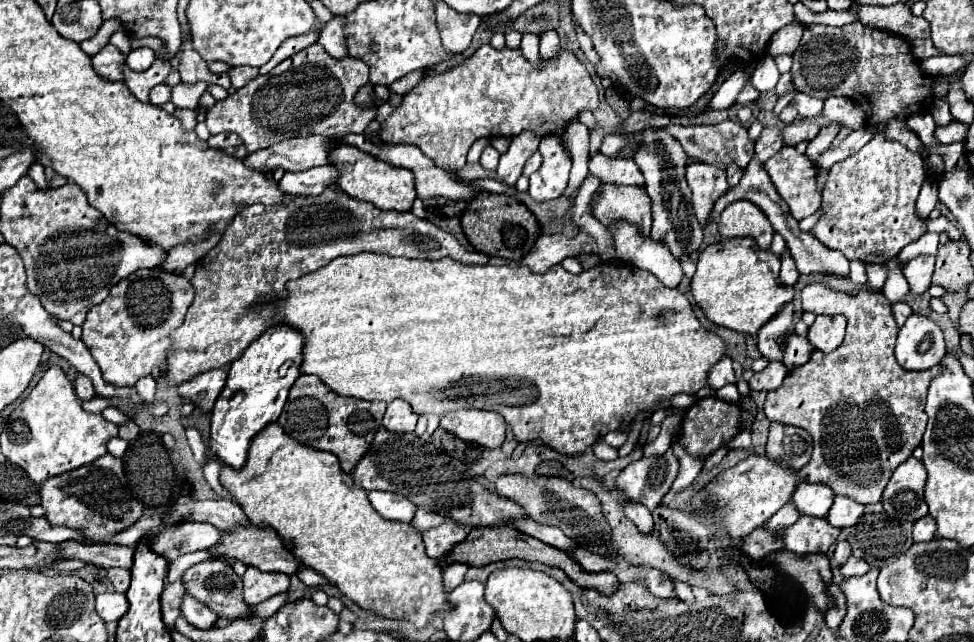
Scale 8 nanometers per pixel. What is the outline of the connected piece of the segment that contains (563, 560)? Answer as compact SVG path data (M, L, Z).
M475 527L475 529L471 529L467 541L459 543L451 551L451 555L447 559L451 563L463 561L463 563L467 563L471 567L483 567L483 565L489 565L493 561L505 561L505 559L539 561L539 563L545 563L545 565L553 565L553 567L563 569L569 575L569 579L573 583L581 585L581 587L595 587L597 591L607 593L607 595L617 589L617 577L613 573L585 573L585 571L581 571L581 567L573 559L569 559L569 555L565 551L555 549L555 547L551 547L551 545L539 541L539 539L533 539L533 537L521 533L521 531L513 529L513 527Z

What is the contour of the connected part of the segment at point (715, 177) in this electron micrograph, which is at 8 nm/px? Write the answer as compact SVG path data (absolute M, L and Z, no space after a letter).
M689 163L687 165L687 183L691 187L693 199L691 205L695 209L695 215L699 223L705 227L711 221L711 211L713 203L725 195L729 189L727 179L725 179L725 169L719 165L709 165L709 163Z

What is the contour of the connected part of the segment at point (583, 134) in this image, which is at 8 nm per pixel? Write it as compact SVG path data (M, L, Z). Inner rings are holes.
M569 123L565 141L573 153L573 167L571 167L571 177L569 177L569 187L567 191L573 193L579 189L583 179L589 175L587 169L587 157L589 157L589 129L583 123Z

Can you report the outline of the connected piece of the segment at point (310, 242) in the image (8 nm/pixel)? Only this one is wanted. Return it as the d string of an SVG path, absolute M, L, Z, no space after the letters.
M325 189L319 197L295 197L287 205L265 207L265 205L249 205L241 209L221 241L195 265L195 275L191 277L191 285L195 289L195 301L189 307L183 325L169 335L173 343L169 345L167 361L163 367L163 377L169 387L191 381L193 377L209 371L221 369L235 359L253 343L265 329L271 325L273 307L255 307L253 303L263 295L283 295L285 283L291 279L299 279L307 273L313 273L337 257L357 255L357 253L381 253L391 257L409 257L409 259L441 259L451 257L465 265L497 265L497 259L477 253L465 251L465 247L447 231L439 229L427 219L419 219L413 213L397 213L397 211L381 211L369 203L357 201L345 193L337 193L333 189Z

